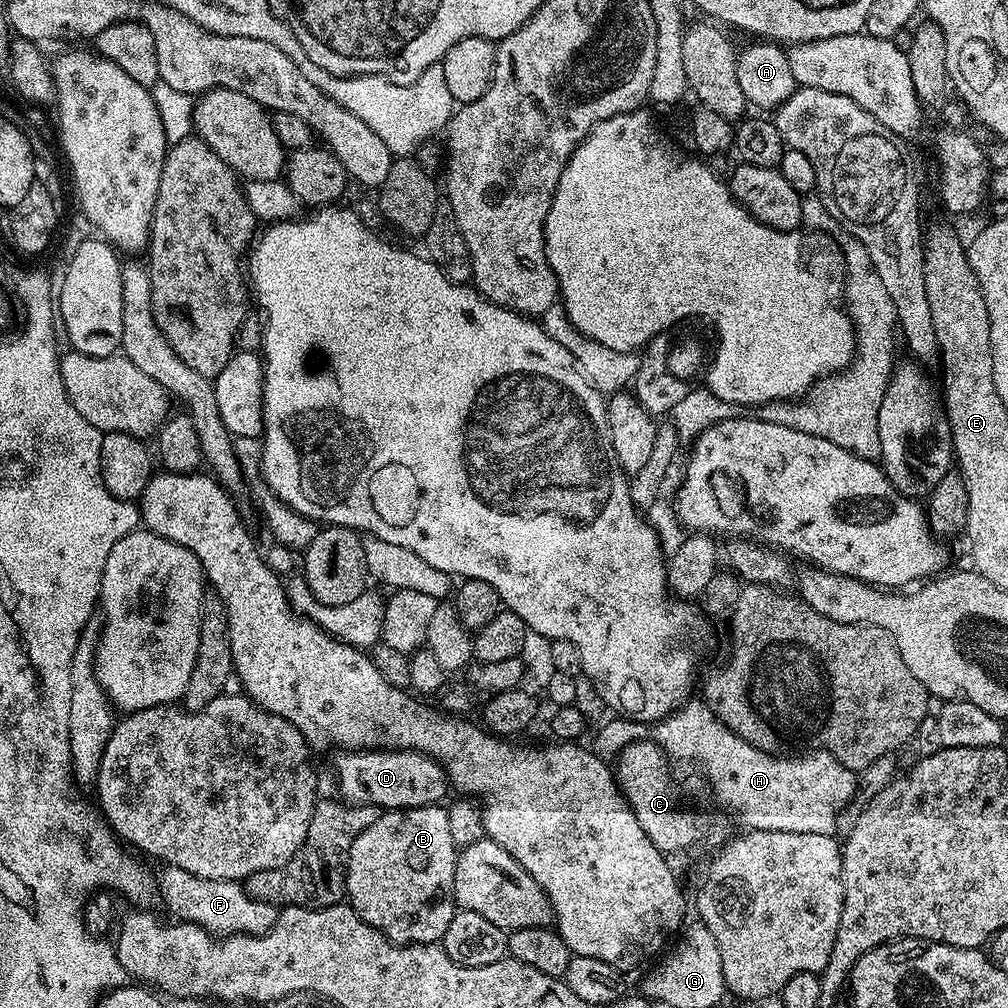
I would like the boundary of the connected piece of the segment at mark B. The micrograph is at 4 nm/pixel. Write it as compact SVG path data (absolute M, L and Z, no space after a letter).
M427 804L421 808L393 808L380 816L352 840L344 865L347 903L362 922L376 928L394 944L439 943L458 911L451 895L458 846L450 836L447 807Z

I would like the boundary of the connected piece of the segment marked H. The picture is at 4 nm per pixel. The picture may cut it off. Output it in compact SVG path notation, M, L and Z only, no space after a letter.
M692 698L680 705L675 712L662 720L649 725L639 724L627 718L612 718L596 732L590 741L590 747L601 758L616 758L628 744L636 741L652 741L664 750L669 757L680 760L693 760L704 771L703 779L710 785L711 791L729 808L729 813L737 812L745 820L749 829L782 830L794 834L829 834L836 827L840 811L853 803L858 792L857 773L851 772L838 758L823 750L808 750L805 756L796 754L773 754L756 748L750 742L738 738L712 711L707 704Z

